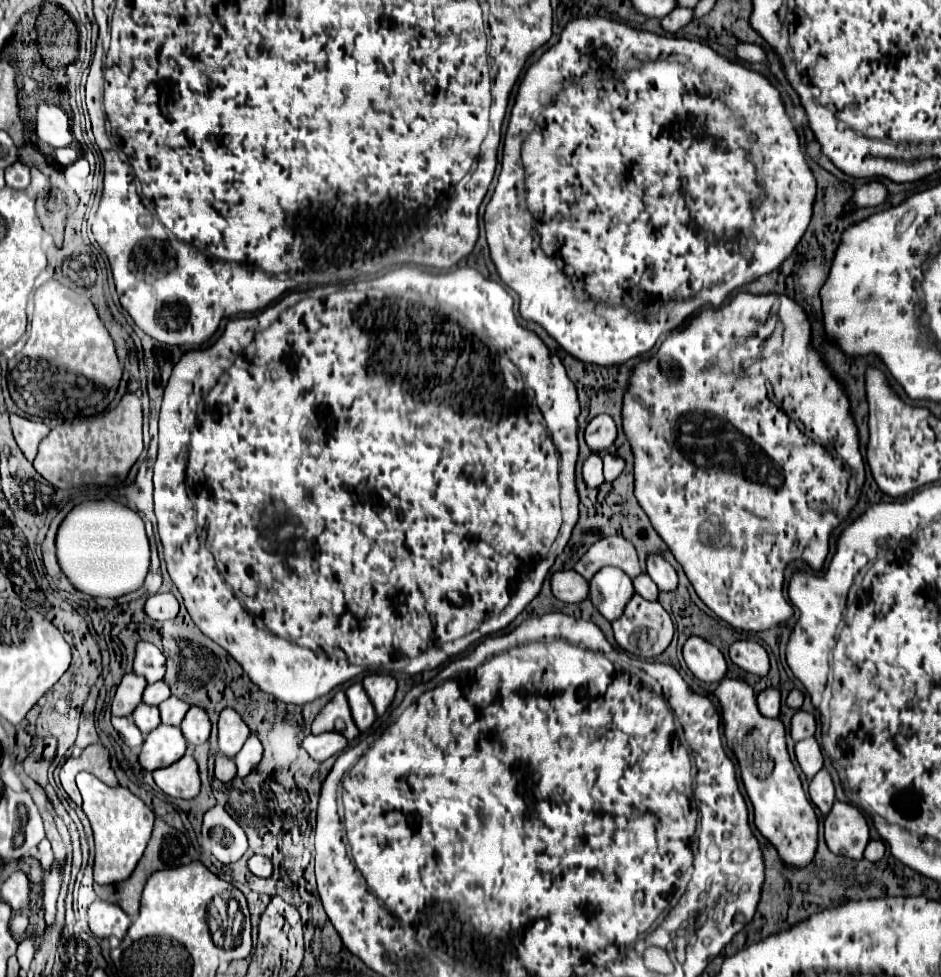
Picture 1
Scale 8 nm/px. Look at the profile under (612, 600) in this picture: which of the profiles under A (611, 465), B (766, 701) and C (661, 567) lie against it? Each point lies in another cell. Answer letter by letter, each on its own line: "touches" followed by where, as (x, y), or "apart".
A: apart
B: apart
C: apart

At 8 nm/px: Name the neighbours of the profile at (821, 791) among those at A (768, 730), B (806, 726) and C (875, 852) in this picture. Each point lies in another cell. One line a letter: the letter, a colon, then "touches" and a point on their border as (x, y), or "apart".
A: touches (810, 799)
B: apart
C: apart

